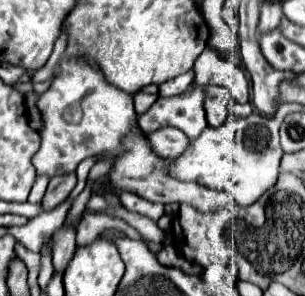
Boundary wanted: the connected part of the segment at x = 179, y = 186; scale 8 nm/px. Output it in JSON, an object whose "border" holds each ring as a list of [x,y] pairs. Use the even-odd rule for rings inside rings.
{"border":[[[66,58],[60,64],[60,72],[56,74],[50,90],[44,92],[36,104],[44,116],[44,128],[40,130],[42,146],[32,158],[38,174],[46,174],[50,178],[68,174],[74,172],[84,158],[100,154],[102,158],[116,158],[110,170],[110,186],[116,192],[128,190],[160,204],[184,202],[200,212],[216,212],[232,200],[232,196],[224,190],[210,190],[198,182],[168,178],[164,170],[166,160],[156,158],[156,154],[148,150],[146,136],[138,132],[132,96],[116,86],[108,86],[108,82],[100,78],[100,72],[92,66],[84,66],[84,62],[72,62],[72,58]]]}

